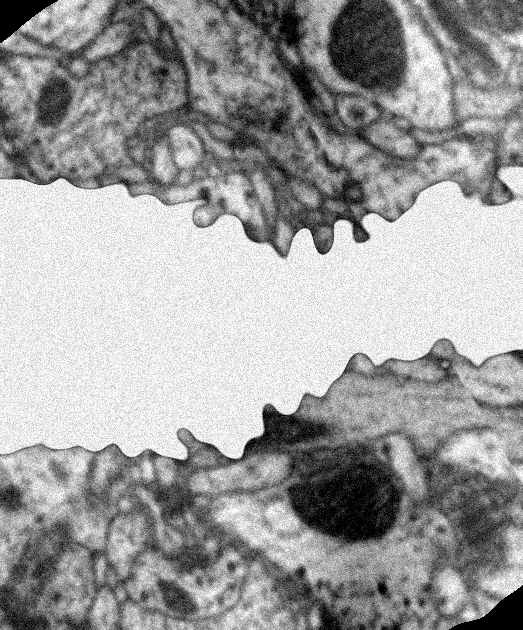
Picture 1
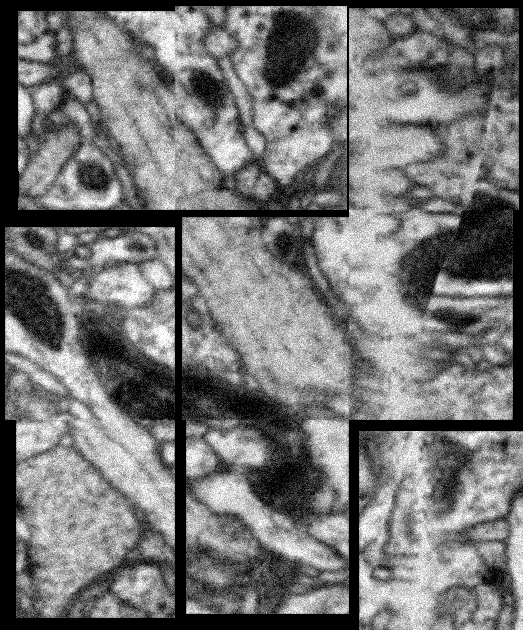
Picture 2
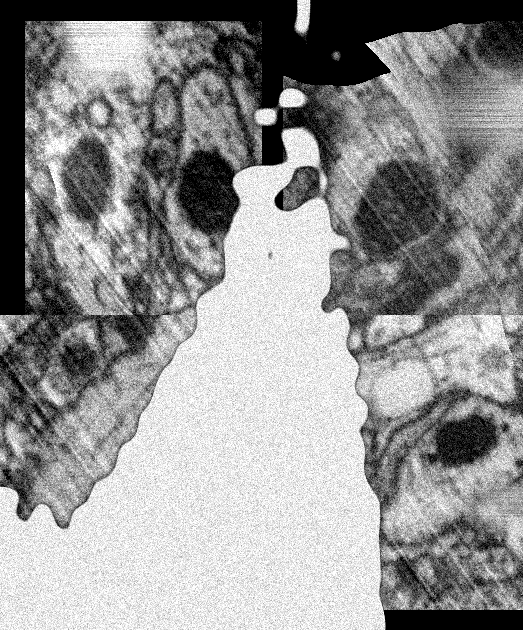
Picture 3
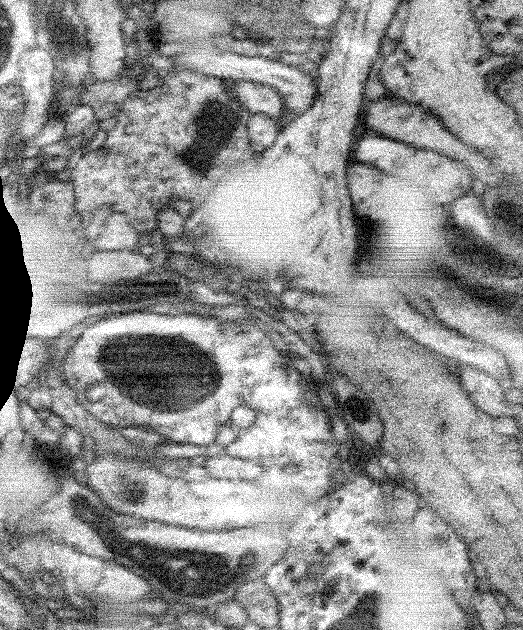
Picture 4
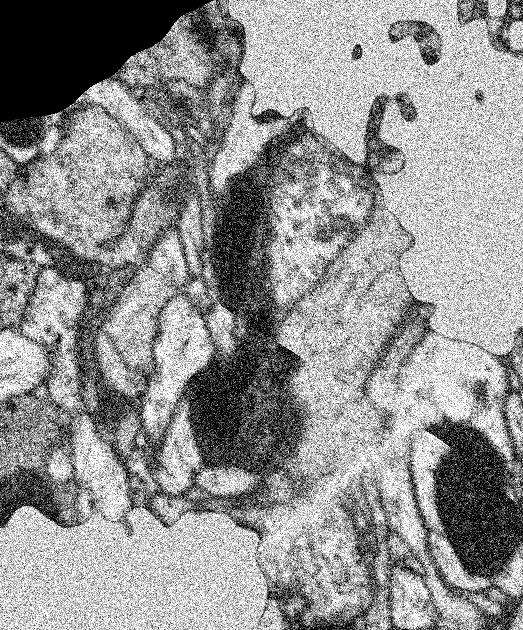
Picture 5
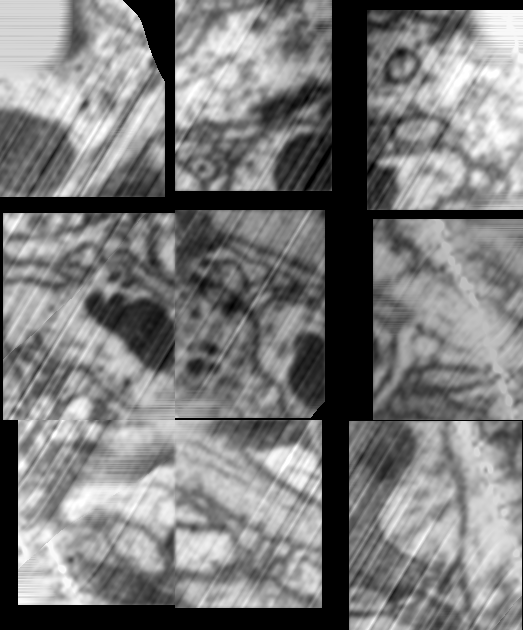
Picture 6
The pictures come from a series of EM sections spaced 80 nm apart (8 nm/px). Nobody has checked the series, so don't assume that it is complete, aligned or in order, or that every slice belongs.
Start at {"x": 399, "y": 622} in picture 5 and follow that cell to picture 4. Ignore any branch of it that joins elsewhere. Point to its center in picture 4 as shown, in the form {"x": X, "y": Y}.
{"x": 102, "y": 266}

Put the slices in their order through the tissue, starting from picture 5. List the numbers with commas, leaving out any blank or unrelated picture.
5, 2, 4, 3, 6, 1

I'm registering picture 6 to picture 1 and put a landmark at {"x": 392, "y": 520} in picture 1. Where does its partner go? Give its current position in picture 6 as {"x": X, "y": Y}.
{"x": 67, "y": 155}

